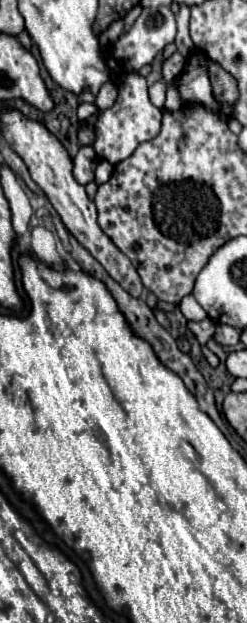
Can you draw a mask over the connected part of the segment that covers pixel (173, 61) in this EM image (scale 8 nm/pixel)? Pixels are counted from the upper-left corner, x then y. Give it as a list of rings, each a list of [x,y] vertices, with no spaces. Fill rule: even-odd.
[[[173,53],[163,63],[163,79],[165,79],[165,83],[169,83],[173,77],[177,77],[183,71],[183,65],[185,65],[185,57],[181,53]]]

